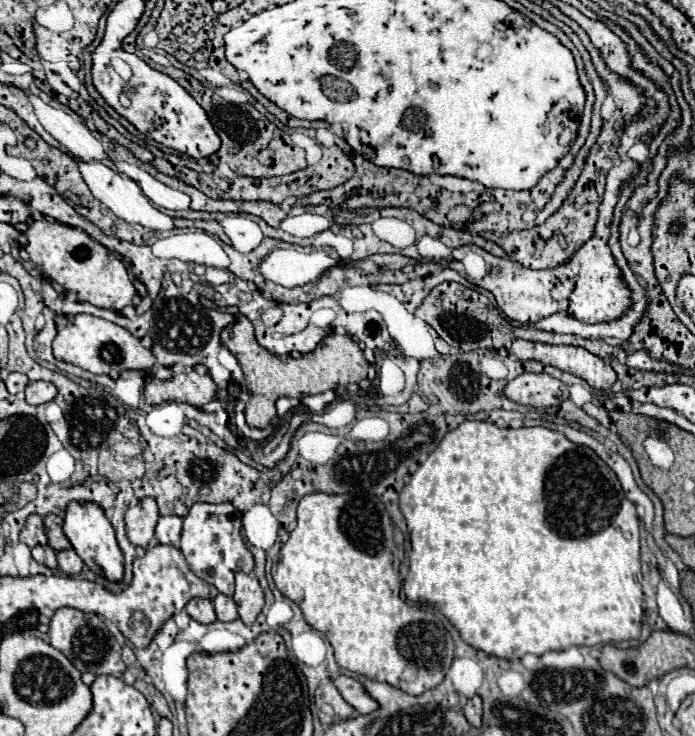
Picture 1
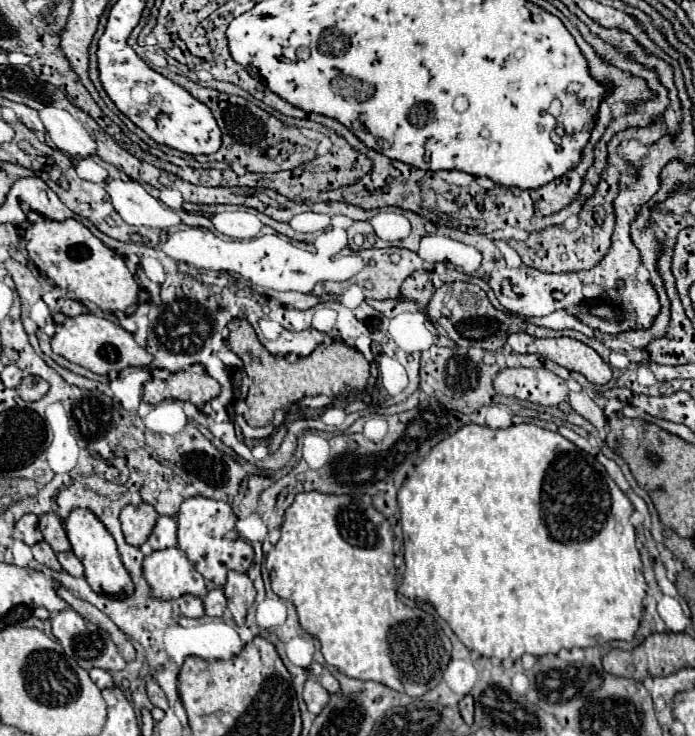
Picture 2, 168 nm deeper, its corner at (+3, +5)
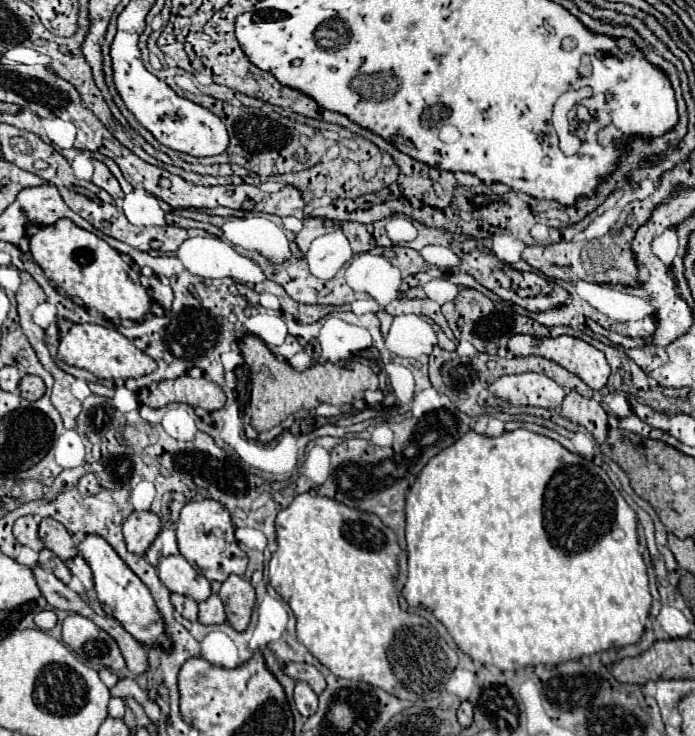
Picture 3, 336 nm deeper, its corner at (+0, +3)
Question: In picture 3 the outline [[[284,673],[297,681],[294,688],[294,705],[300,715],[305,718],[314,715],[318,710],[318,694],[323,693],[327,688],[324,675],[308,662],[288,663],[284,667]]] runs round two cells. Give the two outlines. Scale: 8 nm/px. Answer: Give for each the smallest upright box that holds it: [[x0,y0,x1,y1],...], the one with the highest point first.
[[284,663,327,693],[294,681,318,718]]

